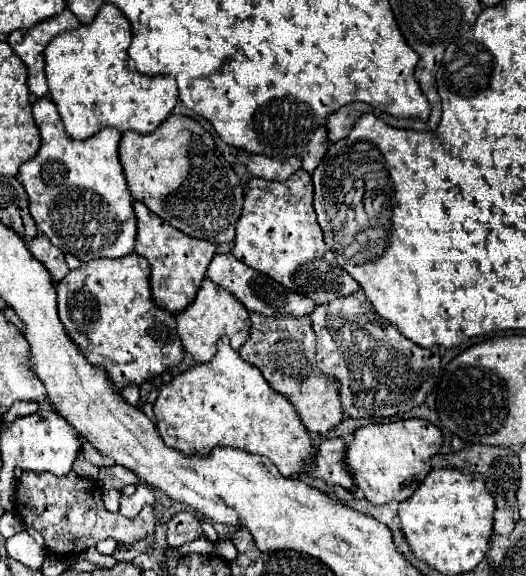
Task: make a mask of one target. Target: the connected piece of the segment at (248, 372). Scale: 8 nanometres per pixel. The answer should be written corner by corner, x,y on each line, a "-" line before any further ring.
226,336
218,342
218,352
210,362
192,366
186,372
174,376
170,384
160,386
154,414
158,418
158,432
164,444
170,448
178,448
186,456
208,456
216,446
238,448
250,454
270,458
282,476
304,474
306,466
310,464
308,460
314,458
312,436
308,434
292,404
280,392
268,386
266,378
262,376
262,372
258,372
258,368
242,360
240,354
232,350

